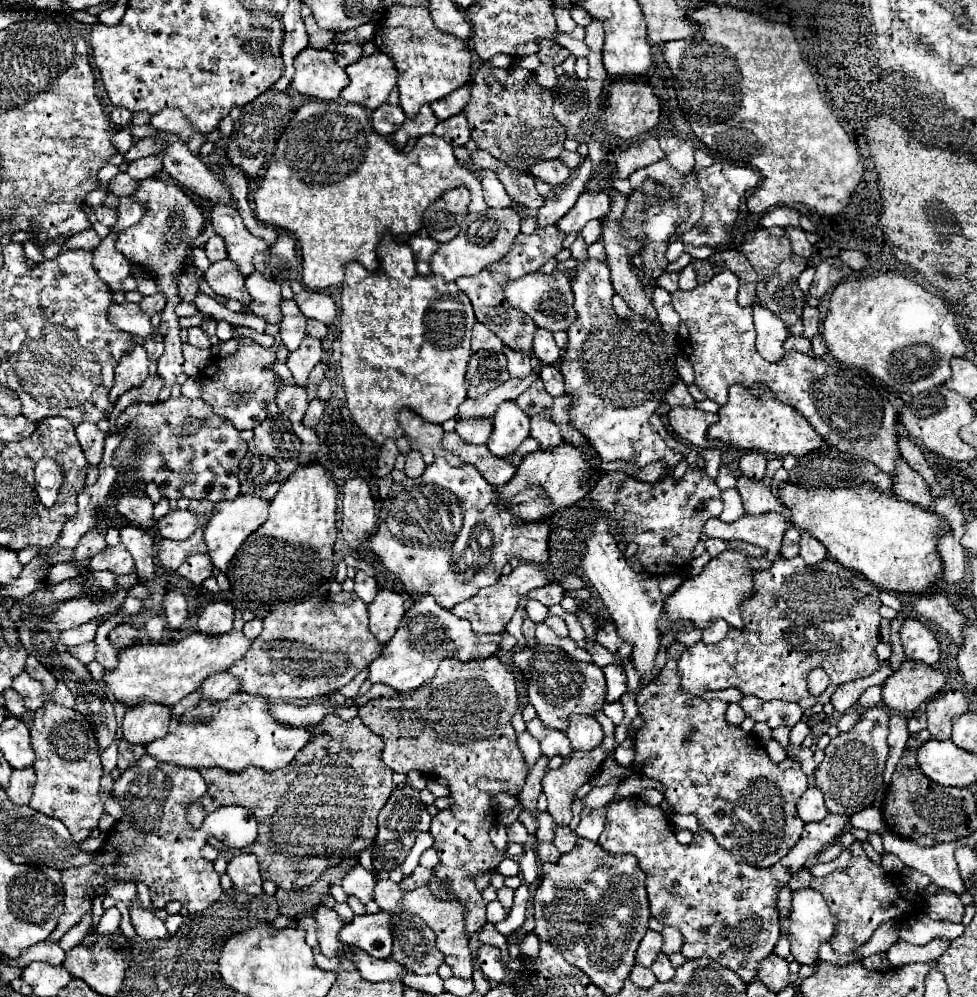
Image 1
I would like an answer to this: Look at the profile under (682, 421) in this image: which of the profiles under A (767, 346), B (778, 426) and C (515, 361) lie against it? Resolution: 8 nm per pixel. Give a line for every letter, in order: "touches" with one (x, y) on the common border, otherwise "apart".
A: apart
B: touches (708, 427)
C: apart

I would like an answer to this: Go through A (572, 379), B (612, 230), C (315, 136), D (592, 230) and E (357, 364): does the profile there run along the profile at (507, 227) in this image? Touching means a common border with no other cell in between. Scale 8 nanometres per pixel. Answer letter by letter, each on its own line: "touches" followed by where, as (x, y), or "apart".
A: apart
B: apart
C: touches (478, 211)
D: apart
E: touches (442, 277)

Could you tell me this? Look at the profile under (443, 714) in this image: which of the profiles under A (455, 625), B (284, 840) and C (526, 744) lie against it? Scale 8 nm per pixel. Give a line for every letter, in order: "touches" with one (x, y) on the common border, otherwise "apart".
A: touches (439, 664)
B: touches (380, 738)
C: touches (521, 752)

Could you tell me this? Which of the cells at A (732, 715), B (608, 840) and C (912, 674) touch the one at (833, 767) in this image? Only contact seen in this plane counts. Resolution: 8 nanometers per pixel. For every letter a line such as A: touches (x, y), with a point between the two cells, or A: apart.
A: apart
B: touches (839, 813)
C: touches (886, 709)

